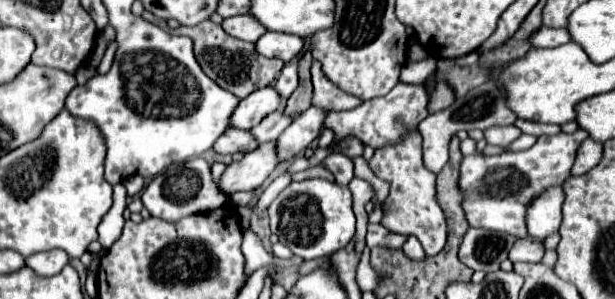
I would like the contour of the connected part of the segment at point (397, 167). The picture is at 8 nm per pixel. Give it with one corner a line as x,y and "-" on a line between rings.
408,130
400,142
386,144
384,148
376,148
374,156
370,158
370,170
384,182
388,182
390,192
384,206
384,218
382,224
396,234
414,234
418,236
426,256
438,254
446,246
446,216
442,208
436,202
436,188
434,180
436,176
424,168
422,164
422,136
418,130

